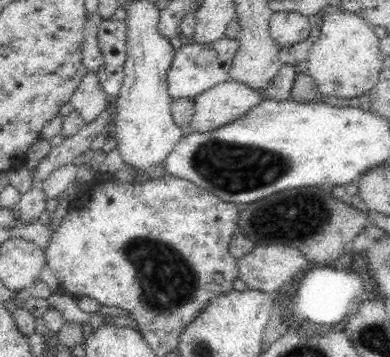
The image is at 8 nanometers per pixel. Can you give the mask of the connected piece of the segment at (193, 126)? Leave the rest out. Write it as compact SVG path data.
M230 80L217 84L194 98L194 112L186 132L216 130L240 118L262 101L258 91L239 82Z

